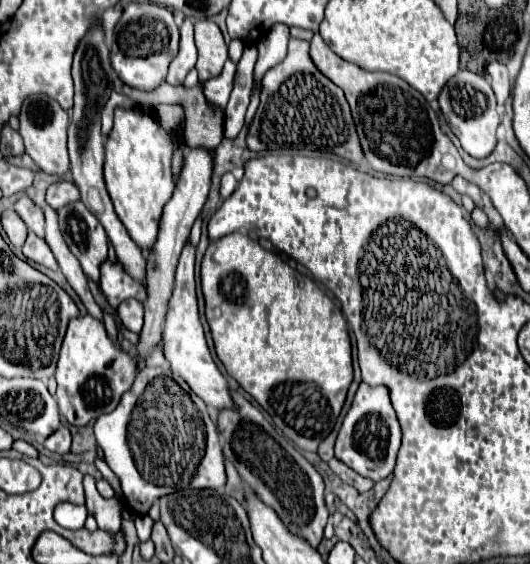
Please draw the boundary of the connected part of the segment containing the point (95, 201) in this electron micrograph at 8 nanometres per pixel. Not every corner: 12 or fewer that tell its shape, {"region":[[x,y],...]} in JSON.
{"region":[[101,21],[73,55],[73,181],[117,259],[145,283],[145,257],[103,181],[101,109],[113,67]]}

